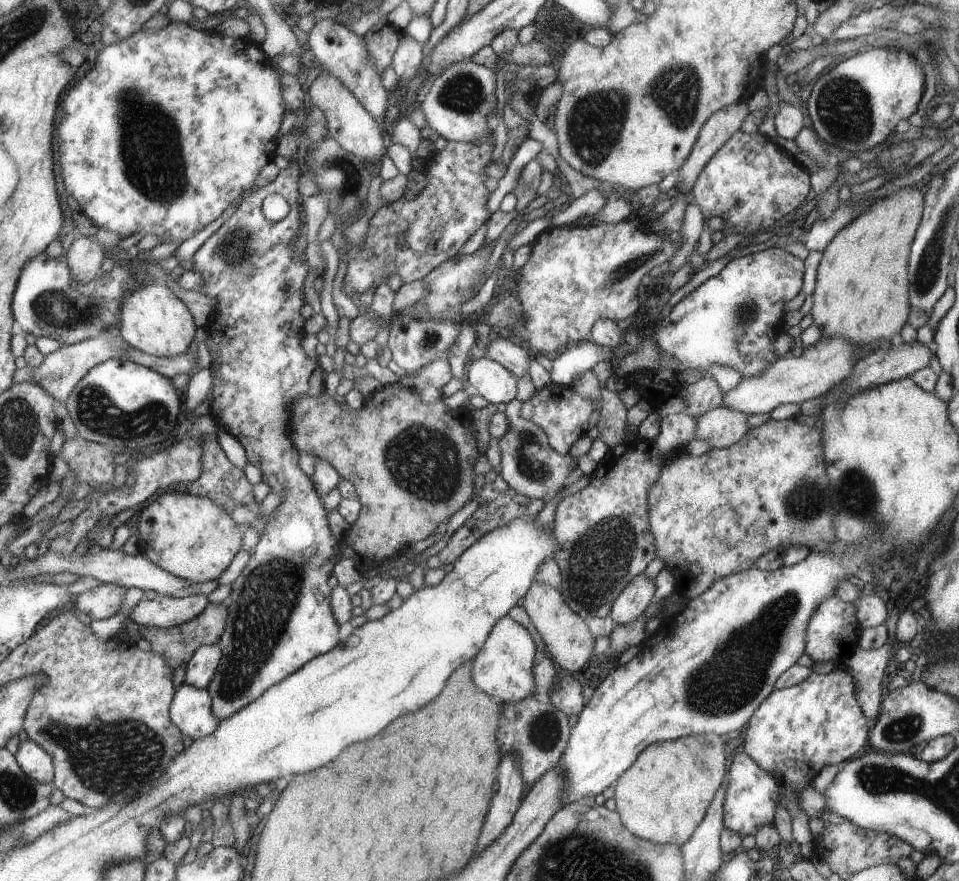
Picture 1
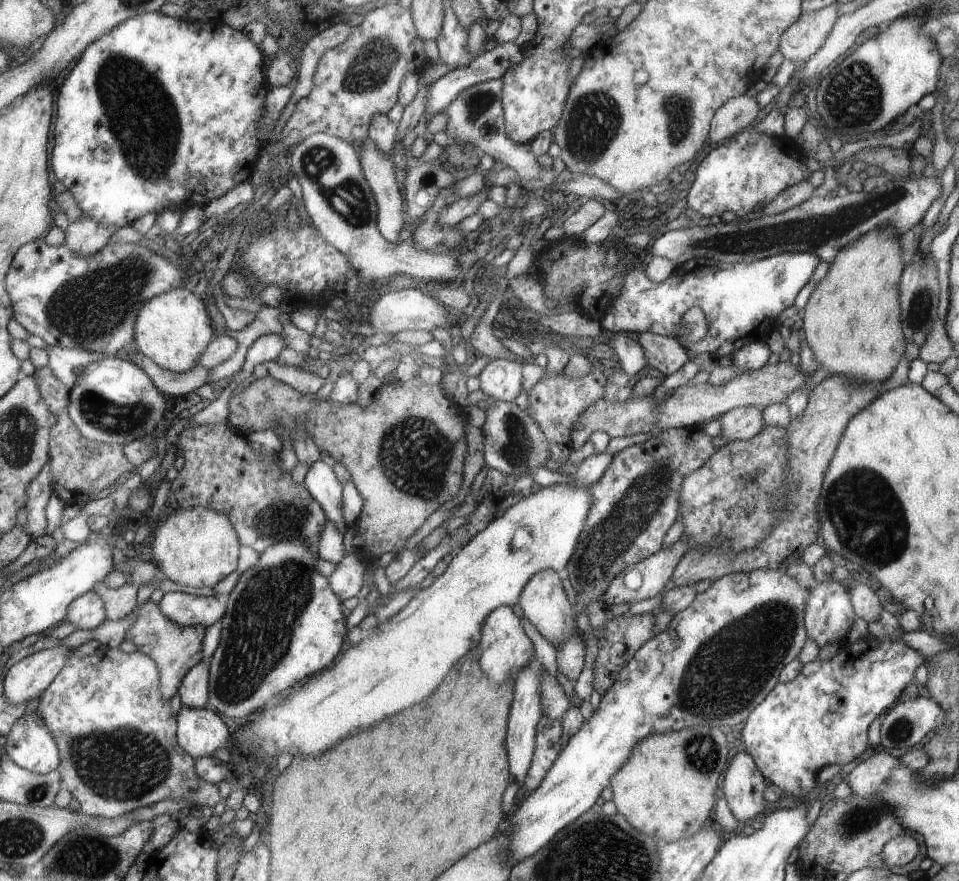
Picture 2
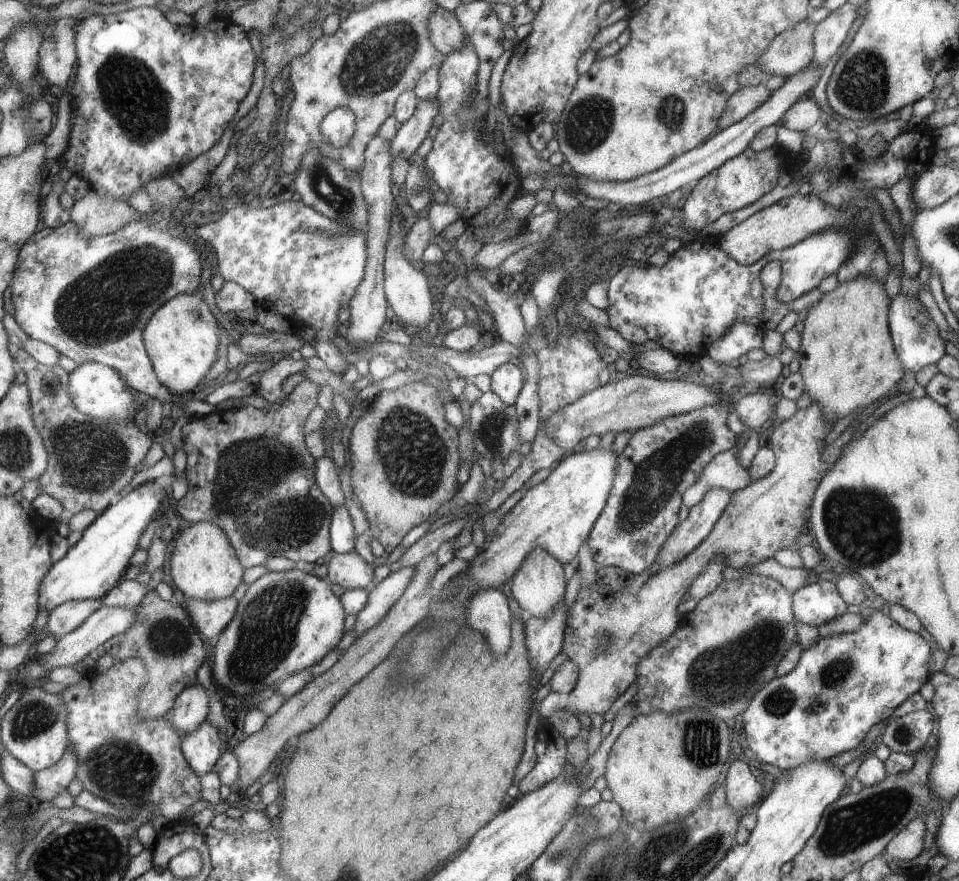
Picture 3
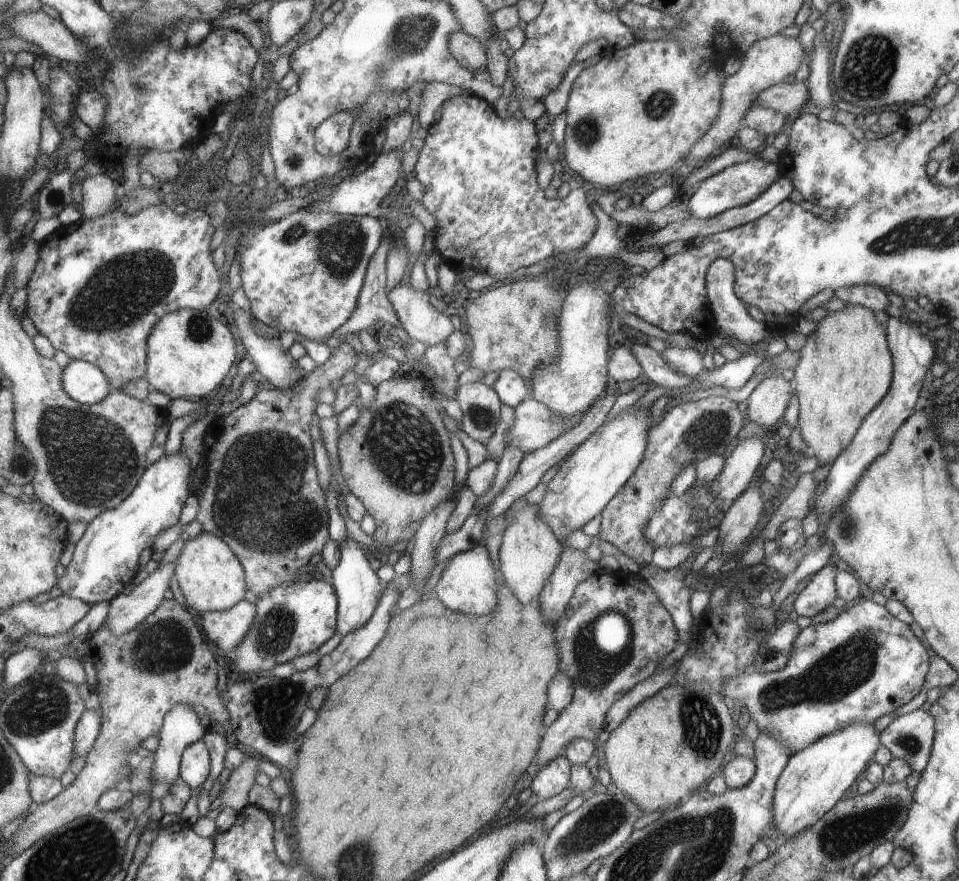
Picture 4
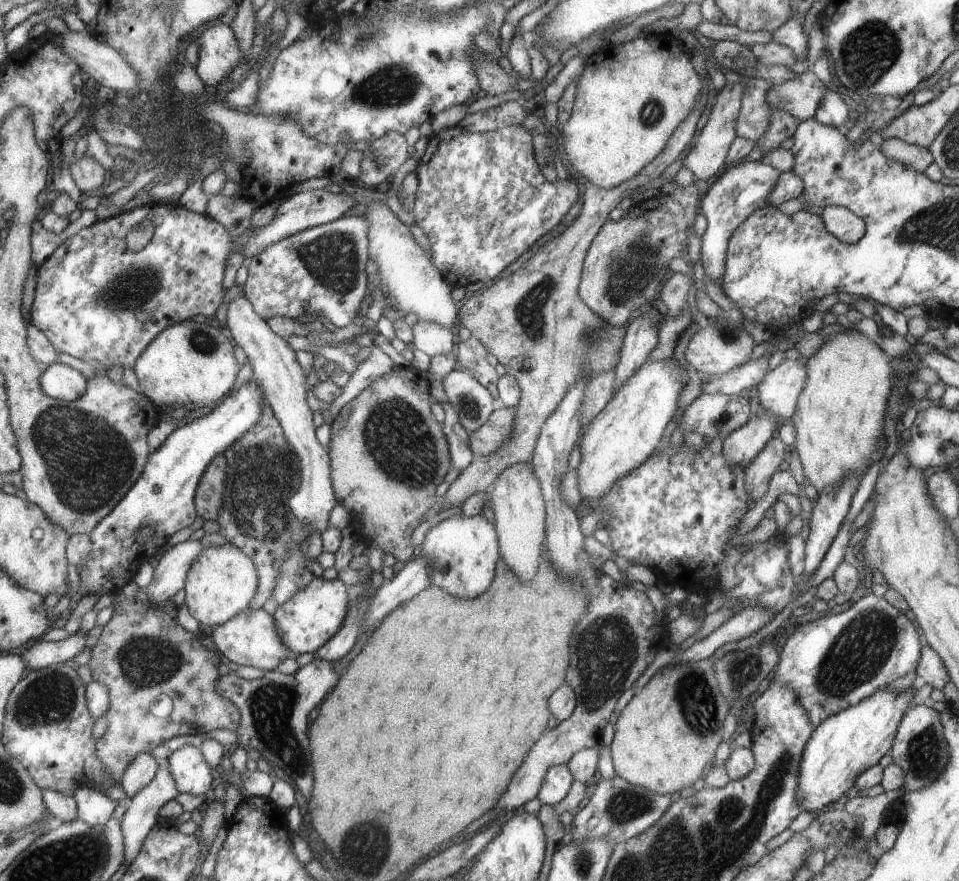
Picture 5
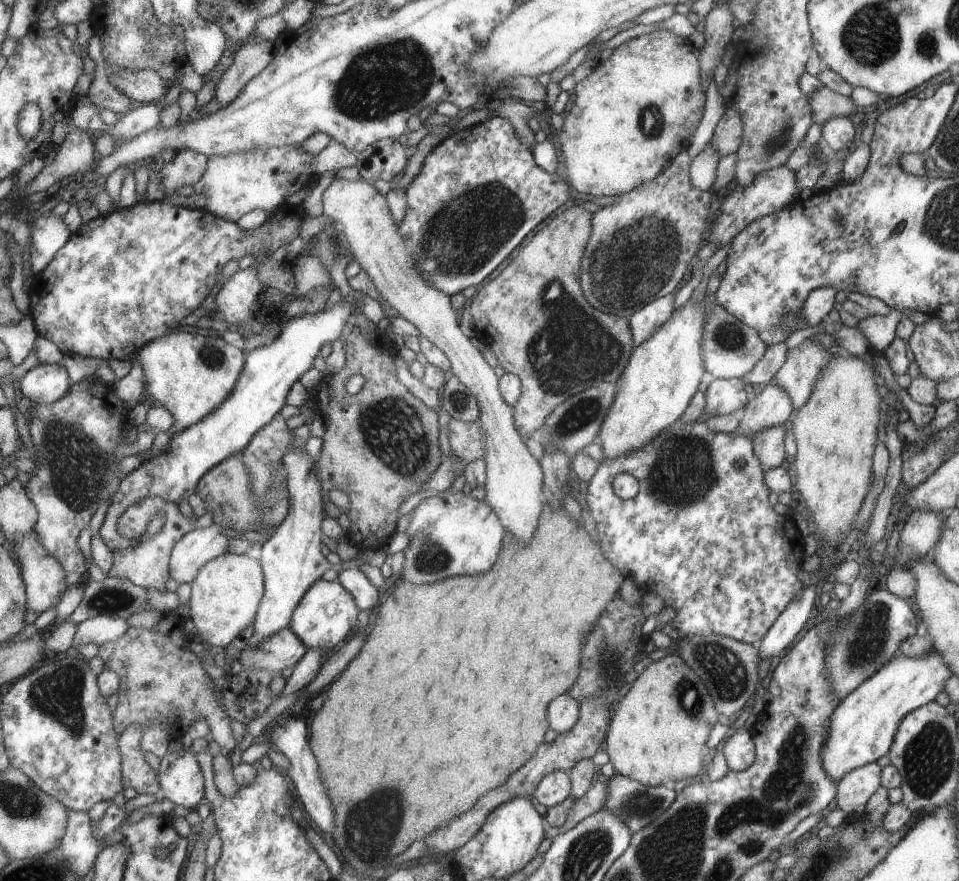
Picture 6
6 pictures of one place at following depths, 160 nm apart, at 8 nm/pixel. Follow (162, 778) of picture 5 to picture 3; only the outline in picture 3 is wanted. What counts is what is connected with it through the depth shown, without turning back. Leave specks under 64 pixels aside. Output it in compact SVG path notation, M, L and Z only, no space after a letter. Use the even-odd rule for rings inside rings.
M200 684L187 686L178 696L174 696L174 706L168 716L181 738L196 732L203 724L210 712L208 697L208 691Z

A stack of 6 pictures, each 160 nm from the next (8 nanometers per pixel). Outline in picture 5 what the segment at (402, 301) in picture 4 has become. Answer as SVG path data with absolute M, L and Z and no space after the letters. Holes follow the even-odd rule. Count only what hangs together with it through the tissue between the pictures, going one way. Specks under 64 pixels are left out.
M417 321L412 326L412 331L414 338L412 338L411 345L430 358L444 356L444 354L456 349L451 330L440 328L440 326L430 324L430 322Z

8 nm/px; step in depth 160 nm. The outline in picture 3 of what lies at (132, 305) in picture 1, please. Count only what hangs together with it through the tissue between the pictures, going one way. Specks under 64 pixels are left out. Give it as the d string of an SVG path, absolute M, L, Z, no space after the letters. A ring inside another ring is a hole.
M204 260L202 268L202 284L198 284L194 292L171 298L166 305L156 309L143 330L143 341L158 377L176 395L189 393L202 383L218 358L220 329L204 300L204 290L212 278L212 267Z

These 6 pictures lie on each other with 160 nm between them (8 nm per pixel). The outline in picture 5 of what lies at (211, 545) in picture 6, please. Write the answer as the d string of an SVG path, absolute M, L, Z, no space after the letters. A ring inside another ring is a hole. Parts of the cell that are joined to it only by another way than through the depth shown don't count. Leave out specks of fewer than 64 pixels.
M189 539L170 548L157 563L154 563L154 578L145 589L149 602L162 604L184 589L188 574L195 562L199 561L200 554L204 554L200 540Z

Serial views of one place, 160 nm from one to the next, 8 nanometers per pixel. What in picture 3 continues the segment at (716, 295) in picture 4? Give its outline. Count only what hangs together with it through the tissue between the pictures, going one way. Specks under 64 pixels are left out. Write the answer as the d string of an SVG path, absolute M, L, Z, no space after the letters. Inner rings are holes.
M735 322L722 338L707 346L706 354L716 362L731 364L742 354L763 348L763 331L750 323Z

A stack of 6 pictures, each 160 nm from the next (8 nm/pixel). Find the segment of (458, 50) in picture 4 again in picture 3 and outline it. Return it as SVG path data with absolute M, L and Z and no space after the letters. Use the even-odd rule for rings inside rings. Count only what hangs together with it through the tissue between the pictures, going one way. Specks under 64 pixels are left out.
M438 6L427 22L431 42L447 55L456 49L465 47L468 42L467 34L461 27L454 11L447 11Z

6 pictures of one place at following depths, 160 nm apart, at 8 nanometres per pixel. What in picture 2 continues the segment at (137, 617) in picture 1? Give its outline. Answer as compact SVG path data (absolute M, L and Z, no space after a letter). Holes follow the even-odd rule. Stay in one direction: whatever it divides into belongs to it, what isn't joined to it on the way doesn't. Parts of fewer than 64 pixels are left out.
M167 592L159 601L160 610L174 623L189 627L214 625L227 612L216 596L203 597L181 592Z

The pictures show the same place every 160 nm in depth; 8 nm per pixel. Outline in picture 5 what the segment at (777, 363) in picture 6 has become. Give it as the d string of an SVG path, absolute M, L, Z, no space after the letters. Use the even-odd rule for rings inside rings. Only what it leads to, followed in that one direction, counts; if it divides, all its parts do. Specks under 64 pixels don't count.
M762 356L748 361L740 368L734 368L732 372L712 376L708 382L702 382L702 393L740 395L742 390L750 390L764 380L770 371L769 360Z

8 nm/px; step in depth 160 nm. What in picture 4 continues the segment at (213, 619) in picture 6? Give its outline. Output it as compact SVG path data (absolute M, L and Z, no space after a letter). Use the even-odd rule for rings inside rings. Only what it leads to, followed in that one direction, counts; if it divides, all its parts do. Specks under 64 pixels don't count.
M203 530L197 537L186 541L174 564L175 578L187 606L192 606L200 614L228 610L244 600L246 582L243 566L223 538Z

